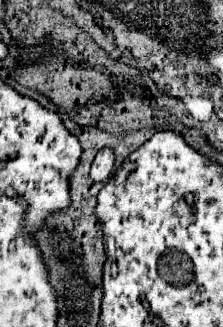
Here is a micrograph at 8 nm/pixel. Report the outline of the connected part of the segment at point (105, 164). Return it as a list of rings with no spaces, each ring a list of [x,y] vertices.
[[[102,148],[92,162],[92,180],[108,180],[110,172],[114,168],[114,160],[116,160],[114,150]]]

